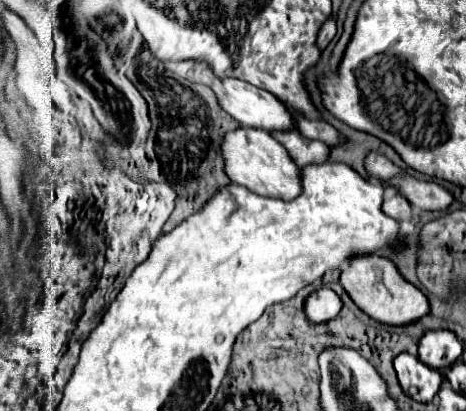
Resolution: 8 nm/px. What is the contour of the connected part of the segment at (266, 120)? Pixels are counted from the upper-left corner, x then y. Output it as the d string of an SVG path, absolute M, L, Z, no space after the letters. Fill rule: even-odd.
M225 79L223 87L225 95L219 97L219 103L243 127L263 129L267 133L297 129L293 113L271 93L239 79Z

